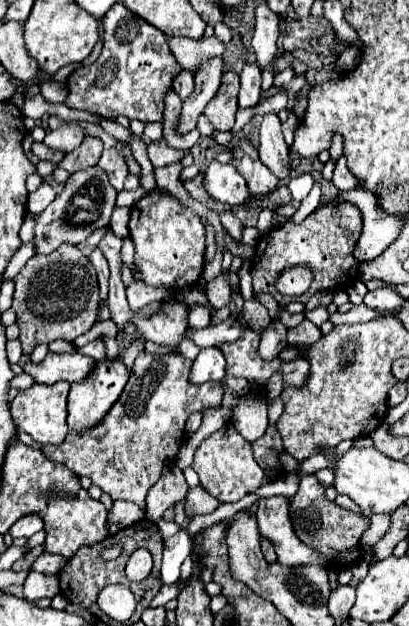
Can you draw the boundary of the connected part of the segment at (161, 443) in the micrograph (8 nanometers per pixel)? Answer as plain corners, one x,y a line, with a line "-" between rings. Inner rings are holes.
141,353
135,359
133,373
129,377
129,383
125,385
125,391
121,393
121,399
113,405
113,411
105,417
105,423
97,427
97,431
91,431
89,435
73,435
73,431
65,437
61,445
43,445
41,451
47,459
55,463
63,463
69,471
75,475
89,477
95,485
99,485
105,493
111,495
111,499
123,499
137,503
141,509
145,509
145,497
153,483
161,477
161,471
165,465
169,465
185,439
185,421
195,411
205,411
211,407
221,407
223,399
223,383
203,383
195,385
189,381
193,361
185,359
179,353
165,353
165,355
145,355

